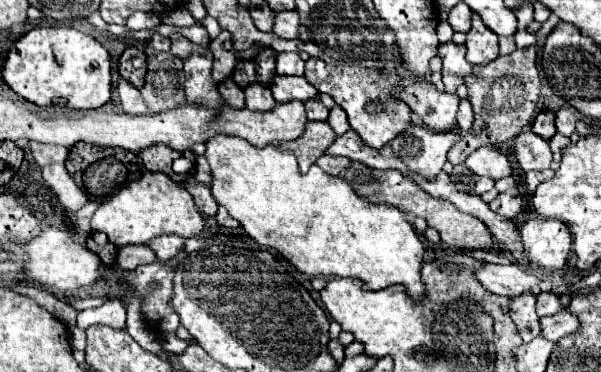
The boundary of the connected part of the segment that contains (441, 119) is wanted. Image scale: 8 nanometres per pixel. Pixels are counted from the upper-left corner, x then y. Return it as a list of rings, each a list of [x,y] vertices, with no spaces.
[[[412,85],[404,91],[398,91],[398,99],[408,103],[408,107],[424,119],[432,131],[454,131],[456,113],[458,113],[458,95],[440,93],[434,85]]]

